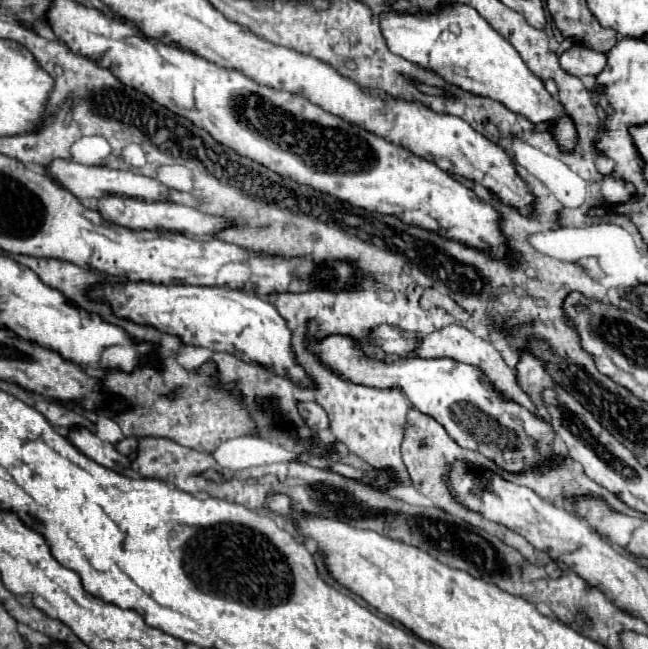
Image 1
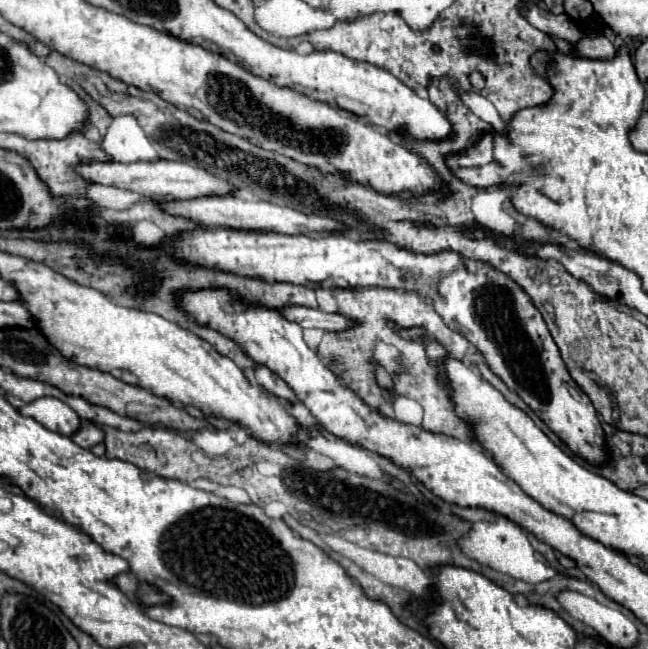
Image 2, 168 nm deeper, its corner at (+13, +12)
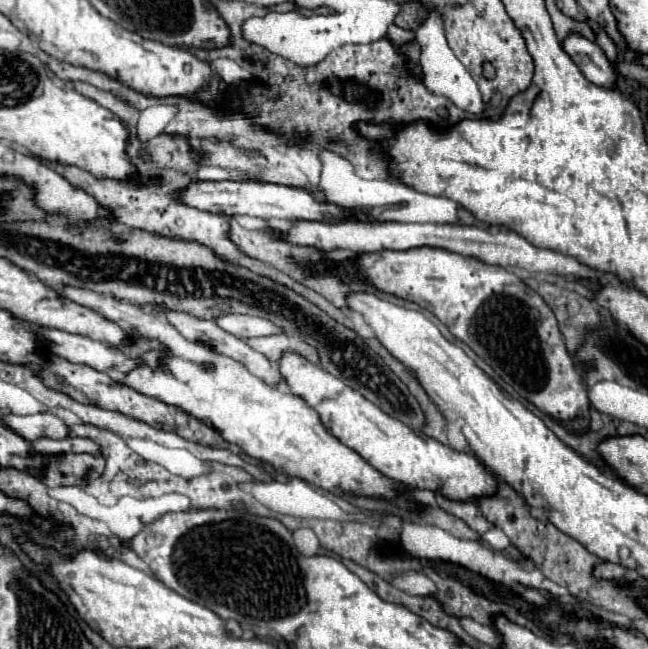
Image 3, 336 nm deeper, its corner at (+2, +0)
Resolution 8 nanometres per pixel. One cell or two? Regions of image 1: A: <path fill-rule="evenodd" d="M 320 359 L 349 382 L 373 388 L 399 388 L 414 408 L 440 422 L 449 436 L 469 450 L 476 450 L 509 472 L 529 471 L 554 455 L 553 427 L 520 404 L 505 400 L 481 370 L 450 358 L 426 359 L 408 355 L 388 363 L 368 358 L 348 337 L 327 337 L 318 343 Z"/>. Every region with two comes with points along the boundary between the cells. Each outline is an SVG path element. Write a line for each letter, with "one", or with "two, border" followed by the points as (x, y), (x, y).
A: one

